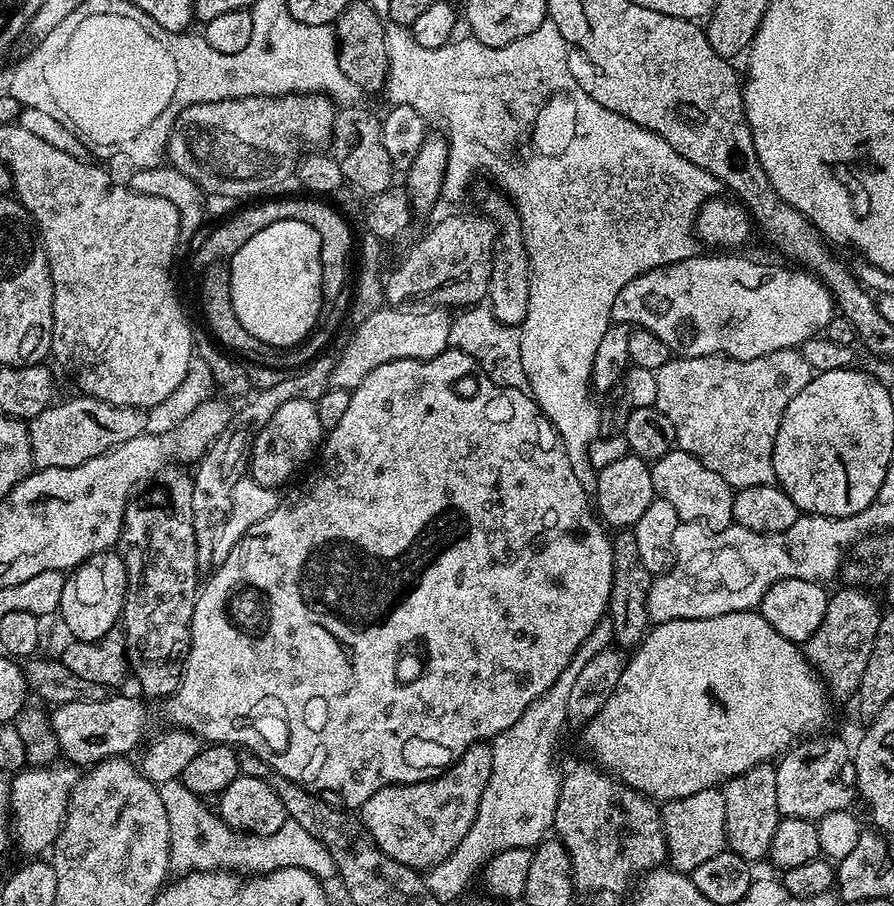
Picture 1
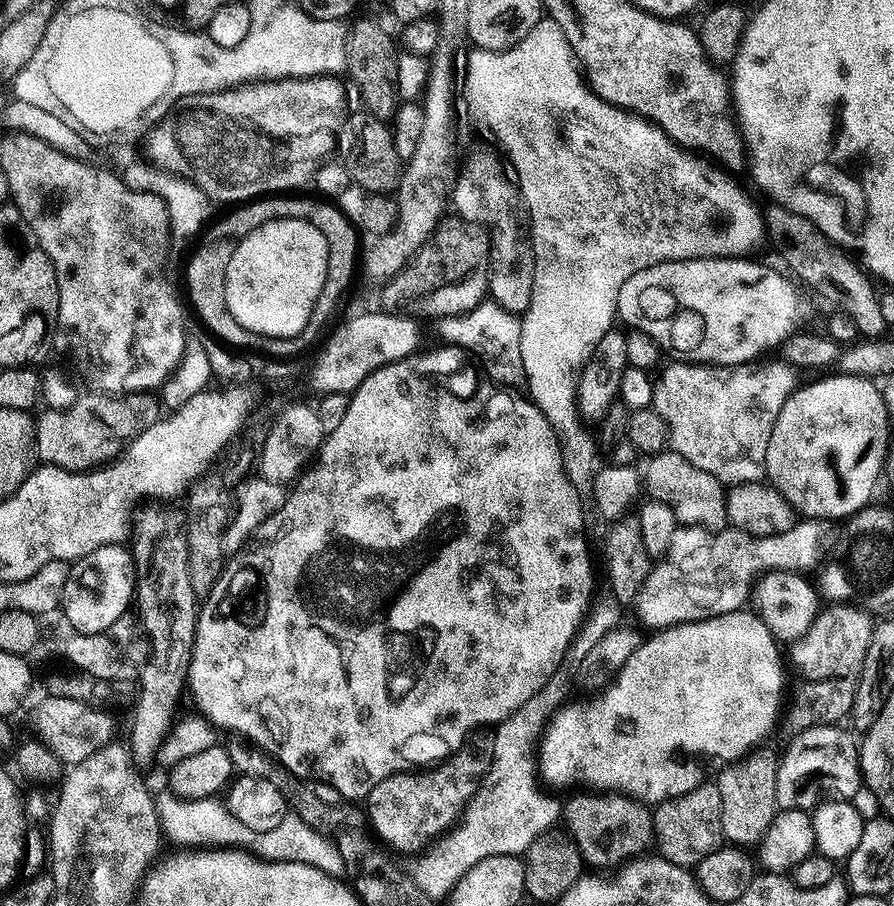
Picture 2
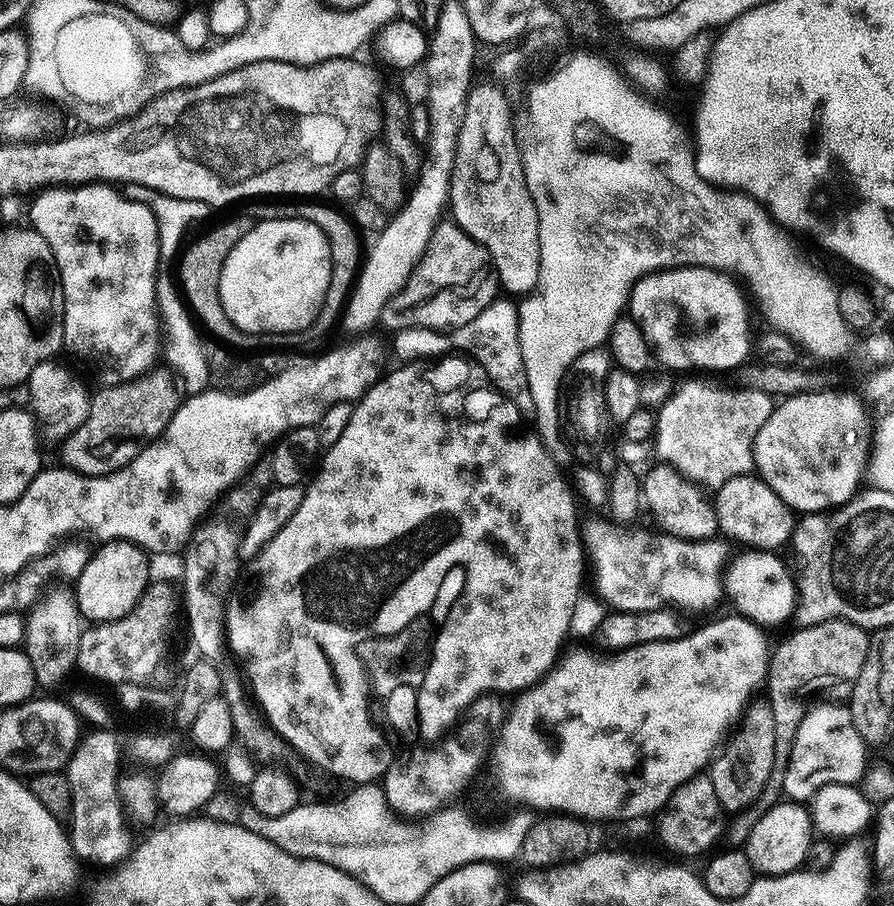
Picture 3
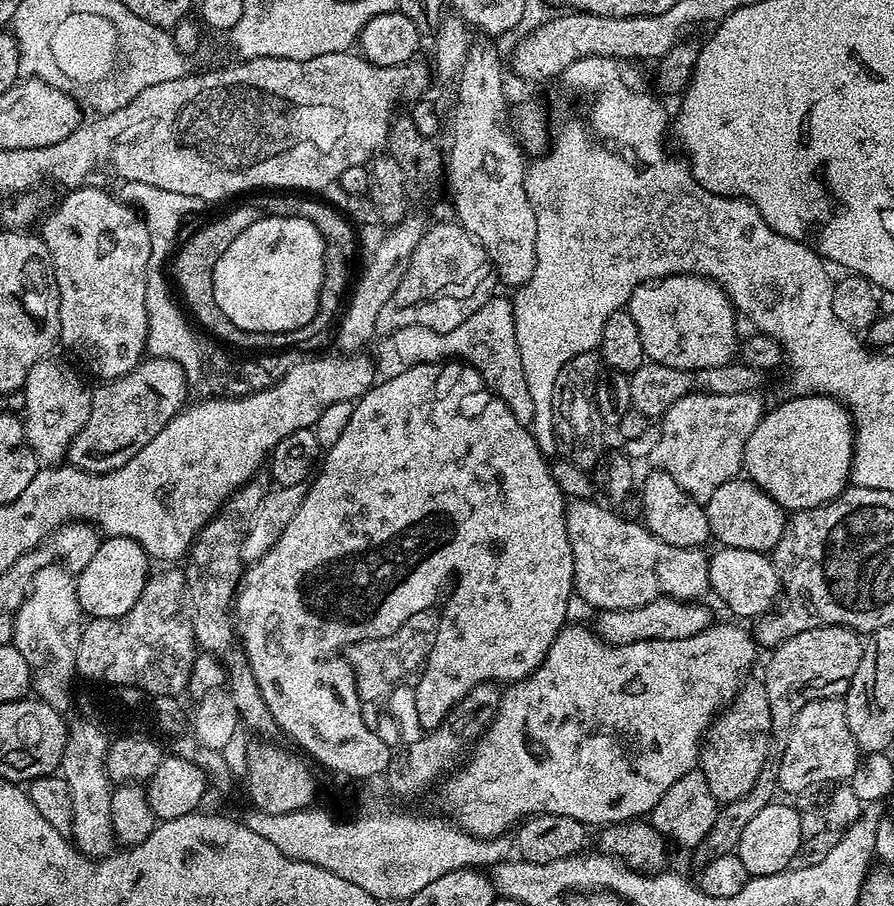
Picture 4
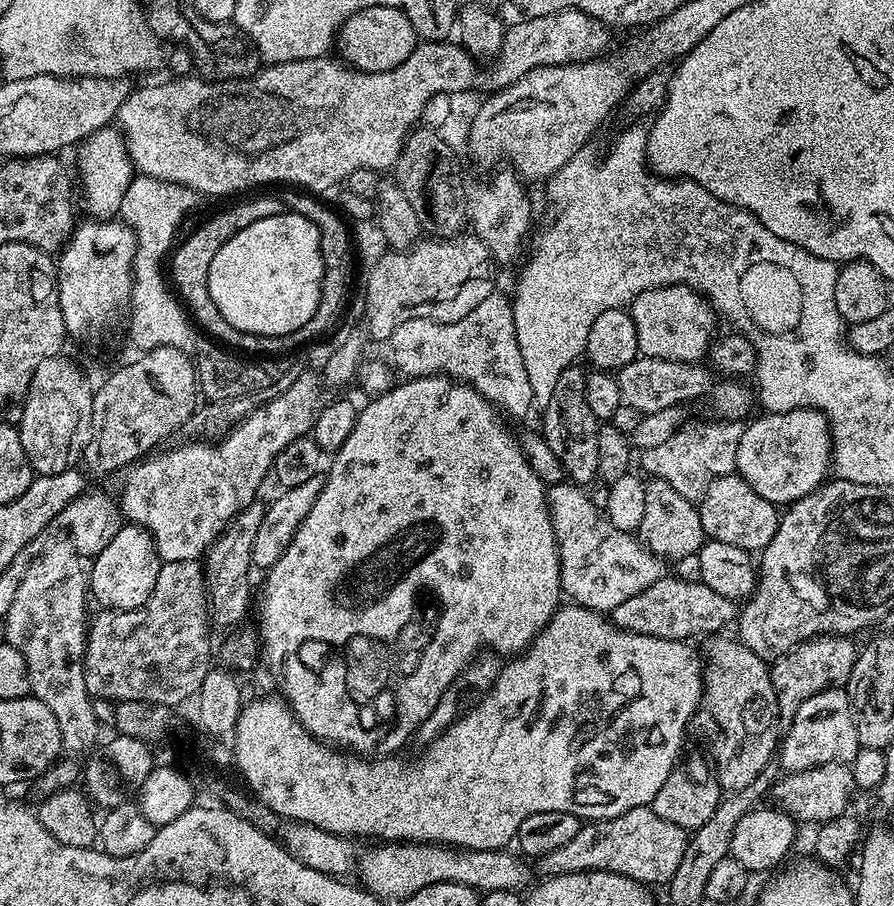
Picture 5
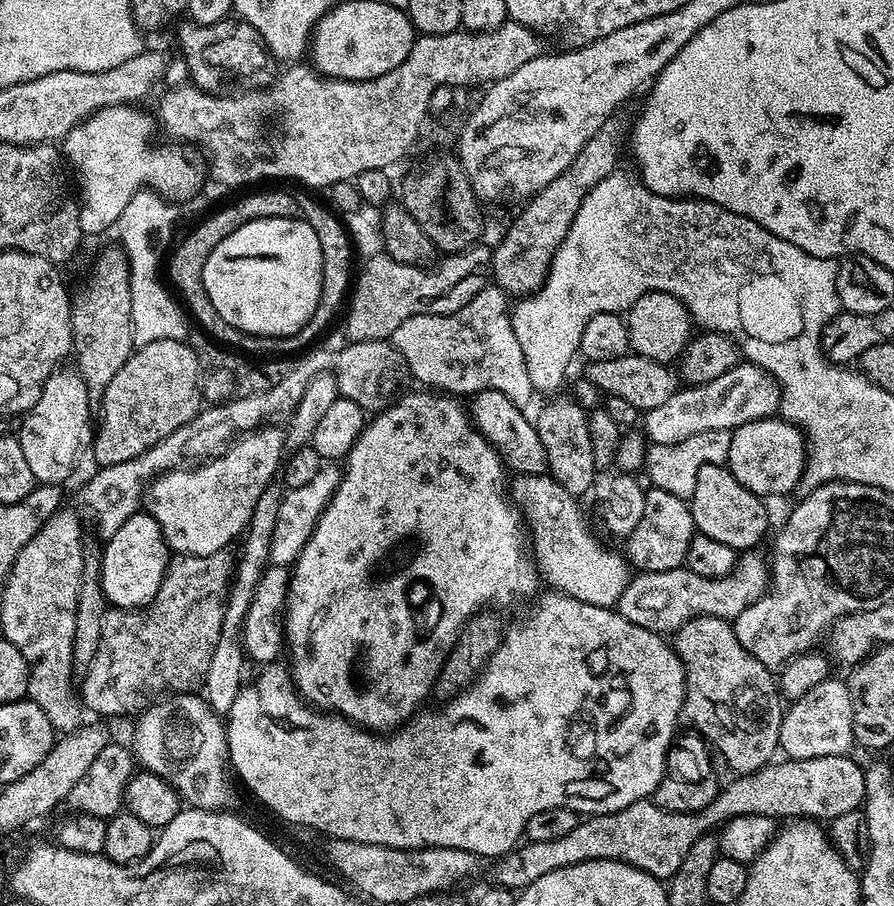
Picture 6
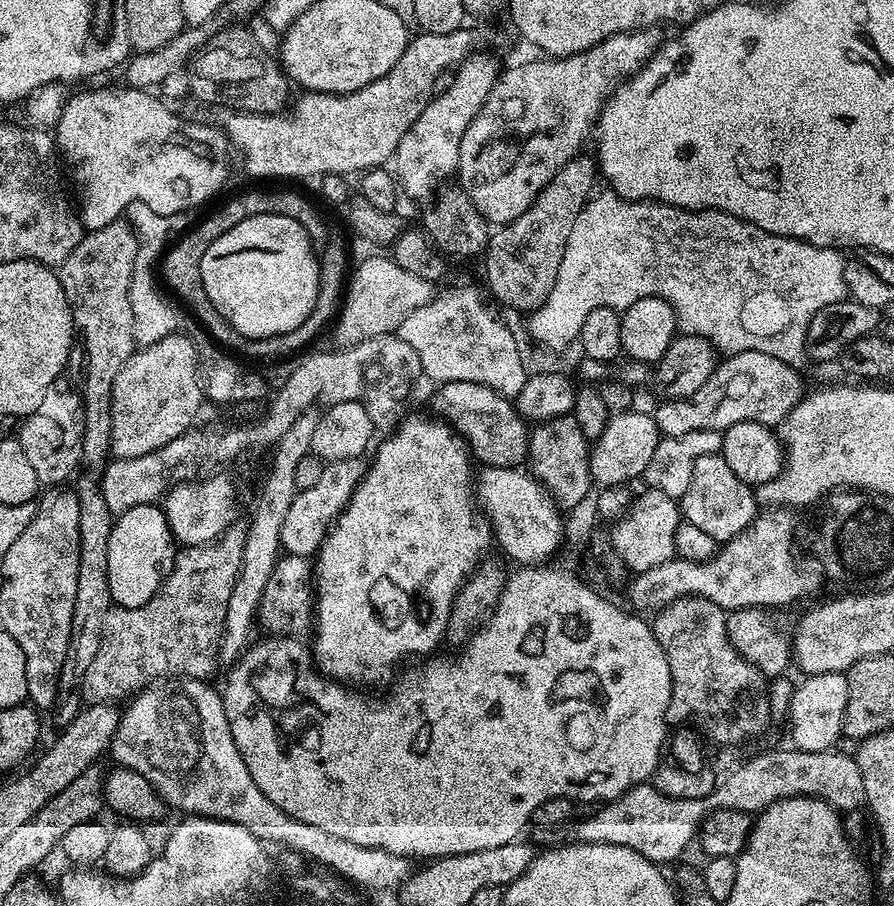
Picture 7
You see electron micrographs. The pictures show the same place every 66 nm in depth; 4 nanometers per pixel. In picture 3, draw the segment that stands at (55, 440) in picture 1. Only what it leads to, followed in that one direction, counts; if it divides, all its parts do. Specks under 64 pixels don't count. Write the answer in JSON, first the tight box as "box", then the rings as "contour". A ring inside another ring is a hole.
{"box":[59,370,182,476],"contour":[[[153,370],[137,380],[127,380],[125,384],[101,387],[101,392],[91,397],[86,420],[59,445],[63,467],[84,476],[105,476],[126,466],[139,454],[141,445],[132,444],[135,440],[151,442],[161,436],[182,398],[171,371],[160,371]]]}

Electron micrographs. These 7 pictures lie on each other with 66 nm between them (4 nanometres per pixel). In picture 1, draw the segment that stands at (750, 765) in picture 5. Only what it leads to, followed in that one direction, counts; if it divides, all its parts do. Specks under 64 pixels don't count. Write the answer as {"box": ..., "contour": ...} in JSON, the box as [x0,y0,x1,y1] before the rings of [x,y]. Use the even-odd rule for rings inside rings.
{"box":[722,762,782,862],"contour":[[[765,762],[746,770],[741,776],[732,777],[722,788],[726,798],[727,847],[749,862],[757,862],[763,856],[765,859],[771,853],[774,832],[778,830],[782,819],[777,803],[775,776],[775,767]]]}

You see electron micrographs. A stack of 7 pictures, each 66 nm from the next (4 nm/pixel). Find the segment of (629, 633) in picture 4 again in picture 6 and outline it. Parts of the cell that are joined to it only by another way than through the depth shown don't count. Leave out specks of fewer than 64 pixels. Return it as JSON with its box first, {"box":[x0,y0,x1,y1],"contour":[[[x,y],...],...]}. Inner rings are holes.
{"box":[614,550,770,634],"contour":[[[756,550],[745,551],[737,559],[729,576],[719,576],[713,580],[702,578],[702,574],[694,574],[686,566],[661,572],[640,572],[629,579],[626,590],[622,590],[622,594],[614,606],[615,611],[620,612],[622,618],[634,622],[634,626],[642,626],[642,630],[661,634],[675,634],[684,623],[695,616],[713,616],[731,622],[736,619],[738,614],[742,614],[742,610],[746,610],[746,606],[750,606],[759,596],[764,595],[767,589],[770,579],[770,564],[765,557],[763,560],[757,552]]]}

